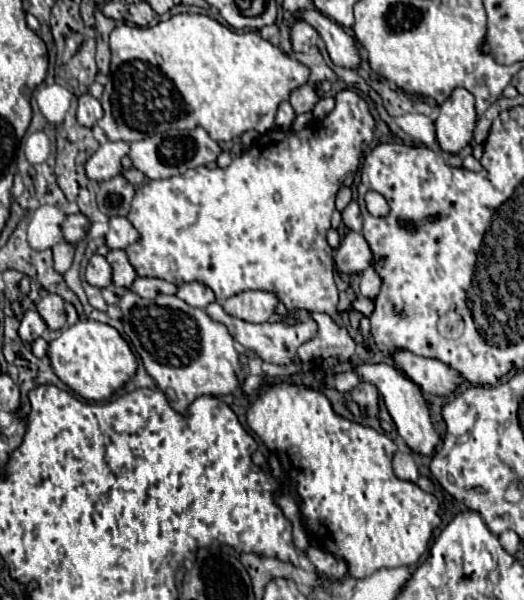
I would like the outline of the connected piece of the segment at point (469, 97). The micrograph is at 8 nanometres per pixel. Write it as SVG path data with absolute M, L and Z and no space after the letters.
M456 89L440 105L440 115L435 120L436 139L444 153L456 155L470 141L476 127L474 95L466 89Z

